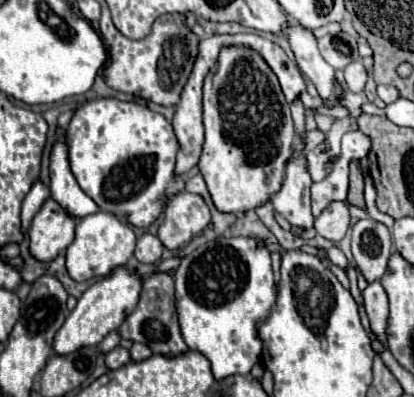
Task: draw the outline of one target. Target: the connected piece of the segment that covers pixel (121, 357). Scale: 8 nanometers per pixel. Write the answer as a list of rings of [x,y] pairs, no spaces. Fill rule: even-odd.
[[[116,346],[114,350],[110,350],[110,352],[106,354],[106,366],[108,366],[110,370],[116,370],[116,368],[128,364],[128,362],[130,362],[130,350],[128,350],[128,348]]]

